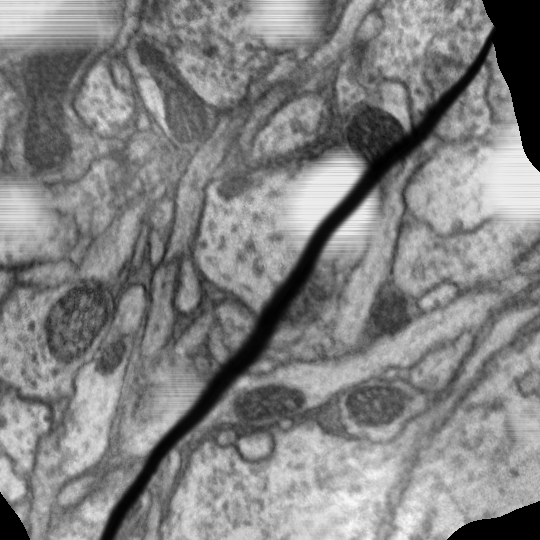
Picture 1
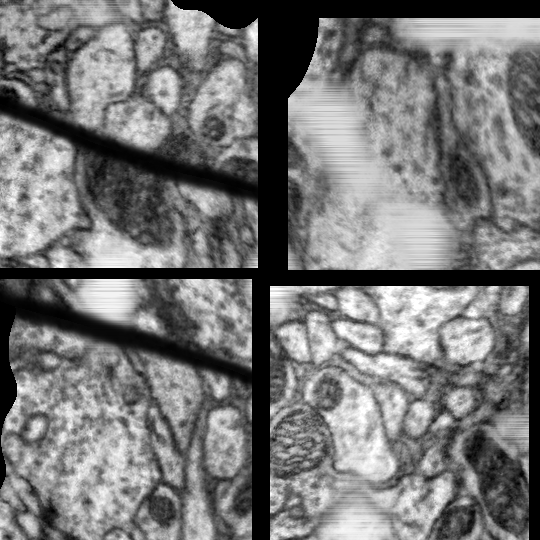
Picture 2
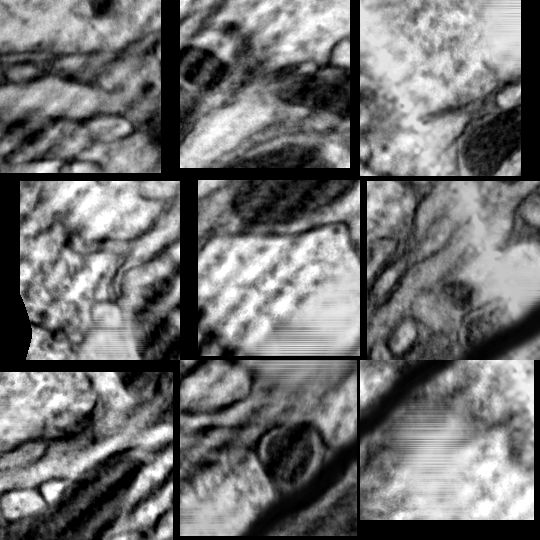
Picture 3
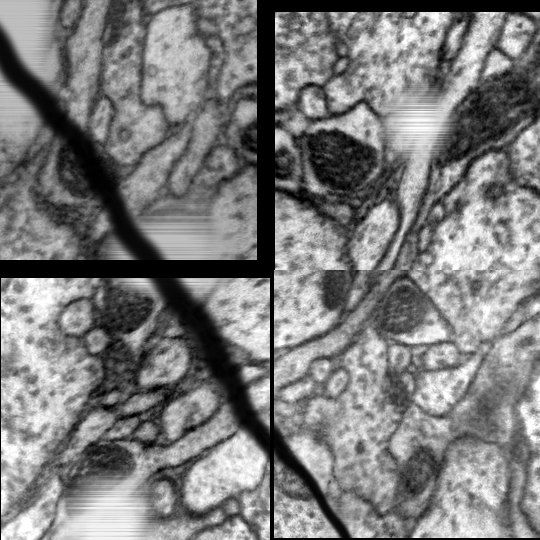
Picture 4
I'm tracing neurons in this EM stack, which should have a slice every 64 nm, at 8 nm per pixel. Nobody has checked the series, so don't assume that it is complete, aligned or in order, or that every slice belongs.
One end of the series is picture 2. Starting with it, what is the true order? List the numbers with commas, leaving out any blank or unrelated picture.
2, 3, 4, 1

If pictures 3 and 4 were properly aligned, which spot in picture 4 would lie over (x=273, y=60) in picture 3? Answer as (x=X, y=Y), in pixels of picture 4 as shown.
(x=73, y=233)

